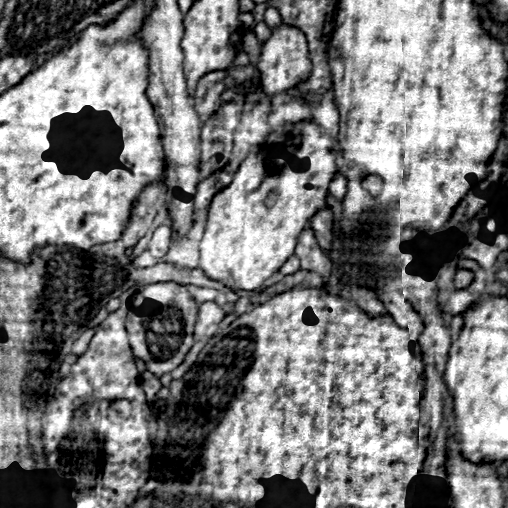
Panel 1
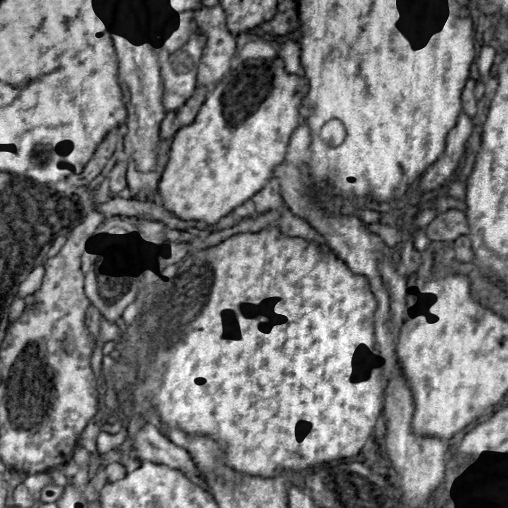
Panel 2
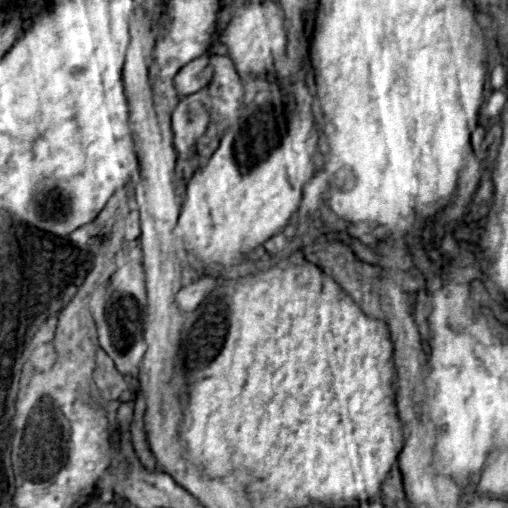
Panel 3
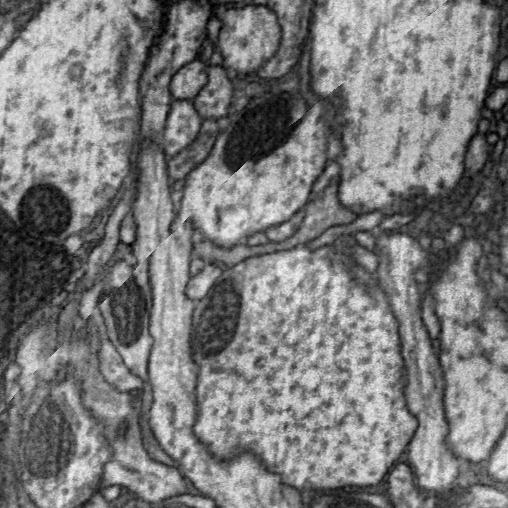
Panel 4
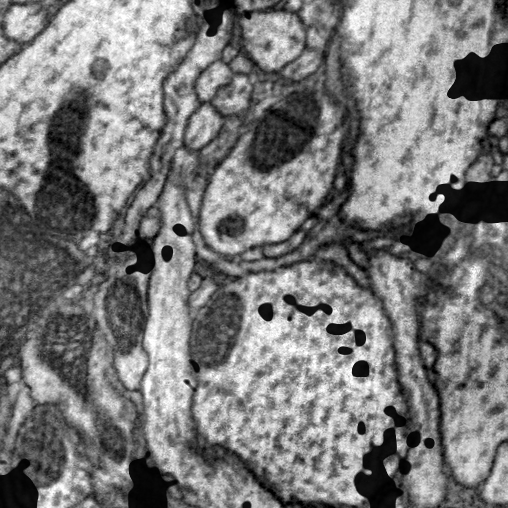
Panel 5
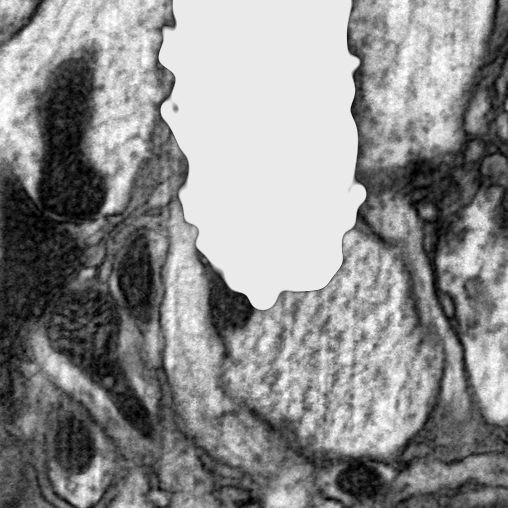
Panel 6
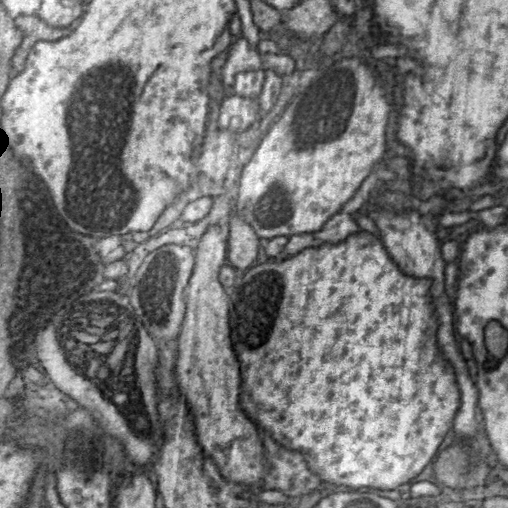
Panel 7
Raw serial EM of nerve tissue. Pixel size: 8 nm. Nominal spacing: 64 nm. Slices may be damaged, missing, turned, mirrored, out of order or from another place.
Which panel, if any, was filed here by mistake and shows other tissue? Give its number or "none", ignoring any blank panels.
none

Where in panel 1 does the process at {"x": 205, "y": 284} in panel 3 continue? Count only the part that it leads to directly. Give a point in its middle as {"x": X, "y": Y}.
{"x": 210, "y": 314}

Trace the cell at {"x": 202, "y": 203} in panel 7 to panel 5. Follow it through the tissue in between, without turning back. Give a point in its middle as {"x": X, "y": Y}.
{"x": 149, "y": 228}

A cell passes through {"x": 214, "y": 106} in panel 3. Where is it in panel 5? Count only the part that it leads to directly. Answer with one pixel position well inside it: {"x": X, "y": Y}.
{"x": 234, "y": 100}

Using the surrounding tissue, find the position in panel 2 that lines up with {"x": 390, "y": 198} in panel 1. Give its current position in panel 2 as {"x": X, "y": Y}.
{"x": 351, "y": 147}

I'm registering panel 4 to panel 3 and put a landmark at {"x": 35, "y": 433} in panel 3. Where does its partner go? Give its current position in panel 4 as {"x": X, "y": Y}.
{"x": 43, "y": 426}

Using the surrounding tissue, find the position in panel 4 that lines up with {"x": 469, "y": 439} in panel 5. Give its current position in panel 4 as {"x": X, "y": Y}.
{"x": 476, "y": 410}

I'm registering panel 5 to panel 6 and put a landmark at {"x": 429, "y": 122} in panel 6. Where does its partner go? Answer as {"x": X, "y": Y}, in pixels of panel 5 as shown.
{"x": 429, "y": 172}

